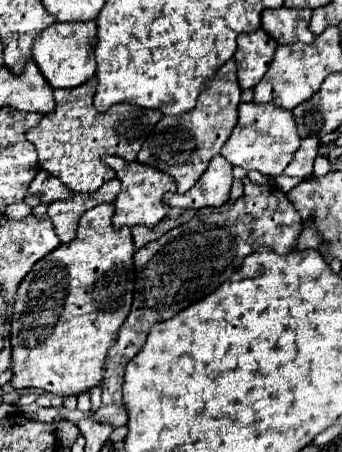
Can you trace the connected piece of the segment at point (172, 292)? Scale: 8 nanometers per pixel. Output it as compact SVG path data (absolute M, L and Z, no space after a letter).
M247 182L245 196L239 198L225 220L221 214L195 214L189 222L169 230L159 240L149 242L135 252L135 294L133 306L119 328L117 342L109 348L103 370L103 400L101 408L91 416L95 422L109 424L113 428L127 424L127 412L121 398L123 366L141 350L147 332L153 324L173 318L183 308L211 294L243 264L243 258L259 248L269 248L277 254L287 254L295 250L297 238L301 234L301 216L287 196L273 186L257 186Z

